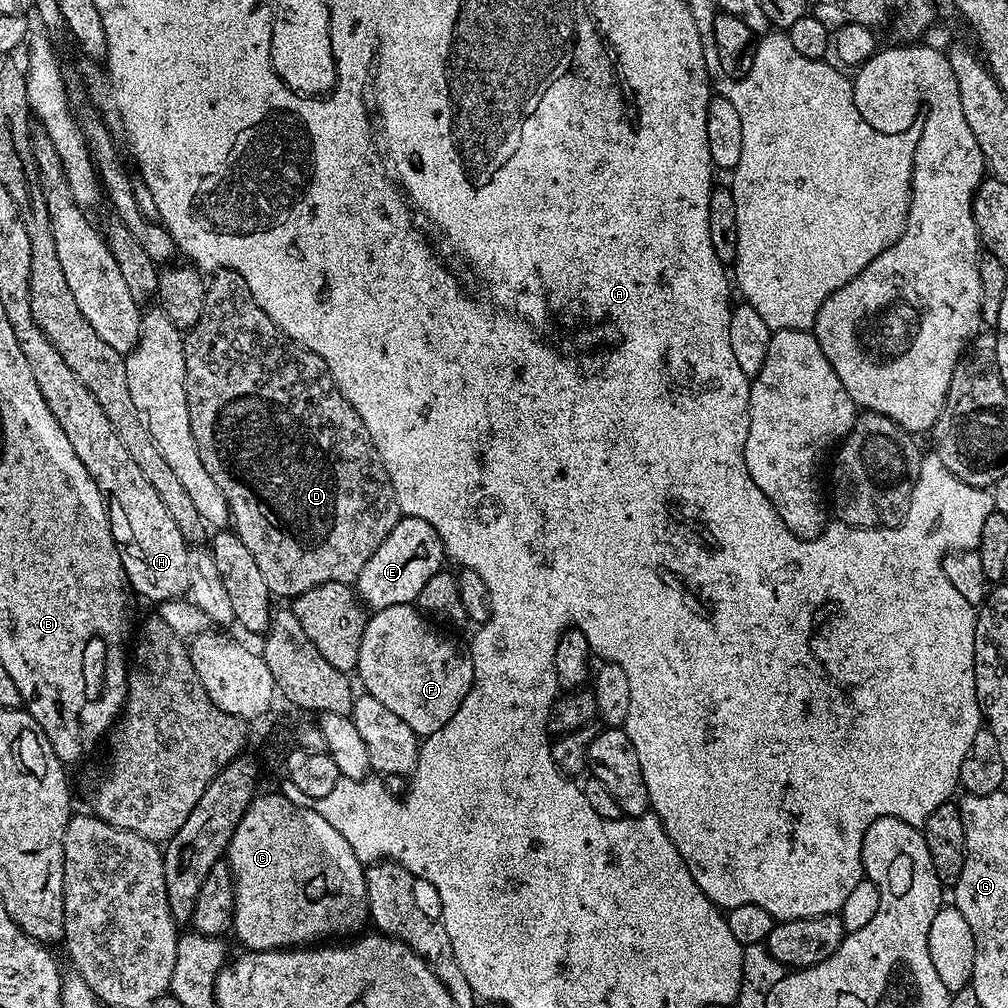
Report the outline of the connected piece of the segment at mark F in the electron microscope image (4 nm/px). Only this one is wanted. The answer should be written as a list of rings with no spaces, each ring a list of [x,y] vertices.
[[[410,604],[377,608],[364,621],[364,633],[358,650],[355,675],[364,683],[363,691],[378,698],[382,706],[398,714],[406,726],[423,738],[442,730],[450,718],[462,706],[466,694],[472,689],[472,661],[460,653],[460,648],[452,640],[447,640],[429,617]]]

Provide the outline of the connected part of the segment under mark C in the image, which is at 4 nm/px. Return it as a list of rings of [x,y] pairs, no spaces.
[[[268,792],[265,796],[256,794],[252,803],[248,806],[247,813],[243,815],[233,830],[232,839],[226,849],[226,863],[232,869],[232,879],[236,885],[236,901],[232,911],[232,923],[234,933],[245,945],[245,949],[254,952],[275,952],[277,950],[291,950],[301,946],[312,946],[317,942],[328,942],[331,936],[352,936],[365,931],[364,923],[367,925],[370,920],[368,913],[368,891],[366,890],[366,878],[364,877],[366,868],[360,859],[356,857],[354,850],[345,838],[334,830],[315,807],[299,808],[296,804],[291,804],[284,796],[279,796],[276,792]]]

